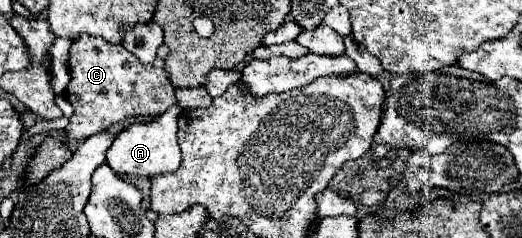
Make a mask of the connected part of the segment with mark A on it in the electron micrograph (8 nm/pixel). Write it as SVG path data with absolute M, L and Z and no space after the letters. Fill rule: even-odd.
M173 105L163 115L155 117L151 123L133 123L125 127L107 151L107 163L117 175L137 175L153 177L157 173L171 173L179 169L181 151L177 143L177 117L181 113L179 105Z

